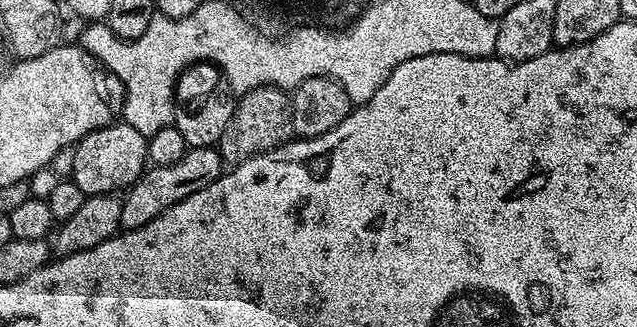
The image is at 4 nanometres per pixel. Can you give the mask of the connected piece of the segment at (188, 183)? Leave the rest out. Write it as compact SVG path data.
M189 148L179 162L171 162L171 166L149 166L141 173L136 182L129 185L121 202L121 226L128 230L147 226L159 214L171 210L175 202L183 202L183 198L191 198L199 190L211 186L223 175L223 161L220 151L212 148Z

